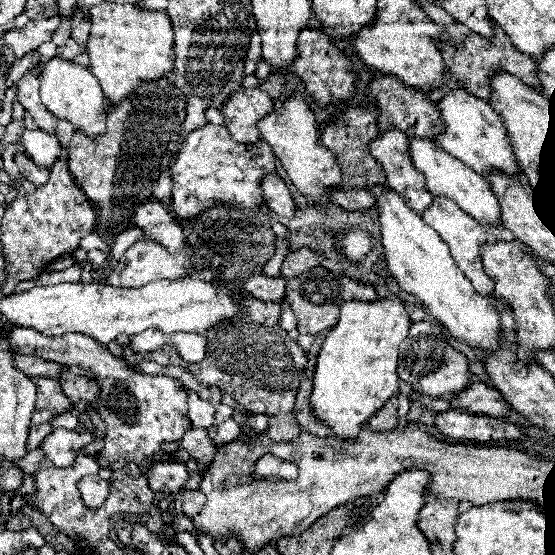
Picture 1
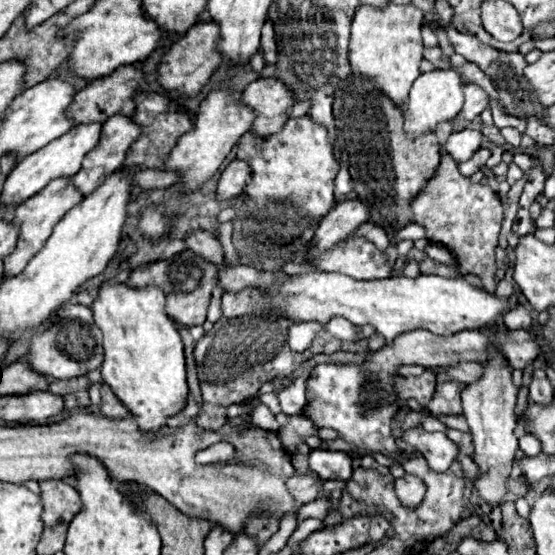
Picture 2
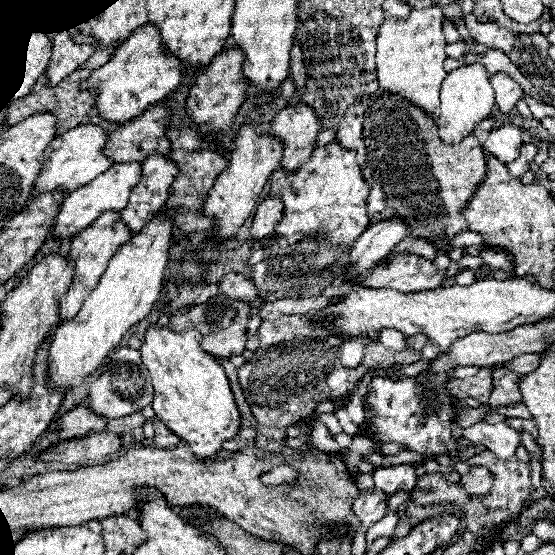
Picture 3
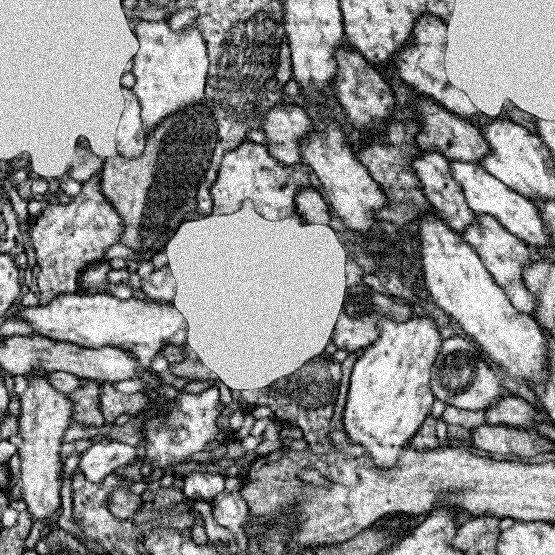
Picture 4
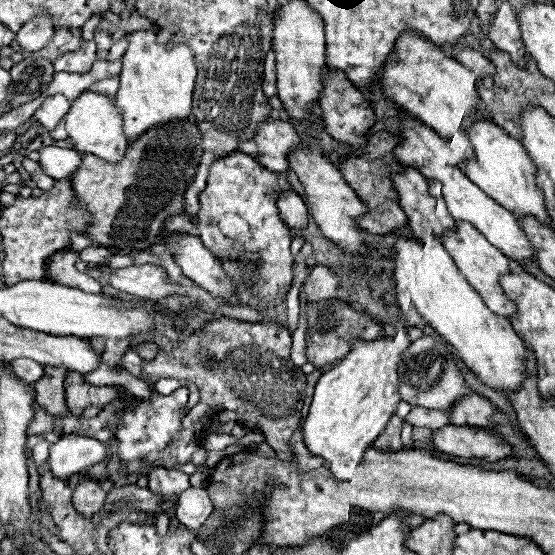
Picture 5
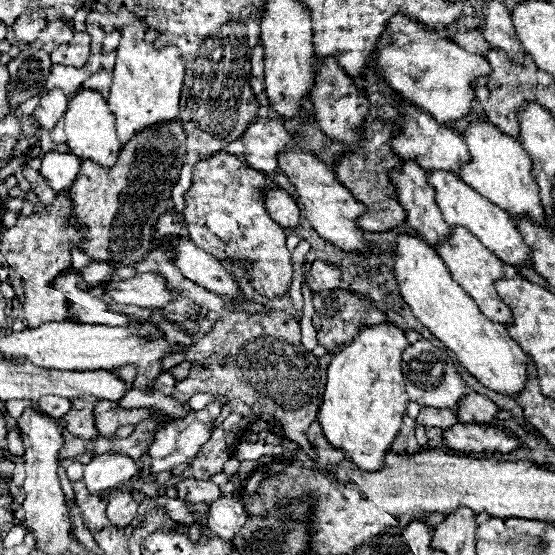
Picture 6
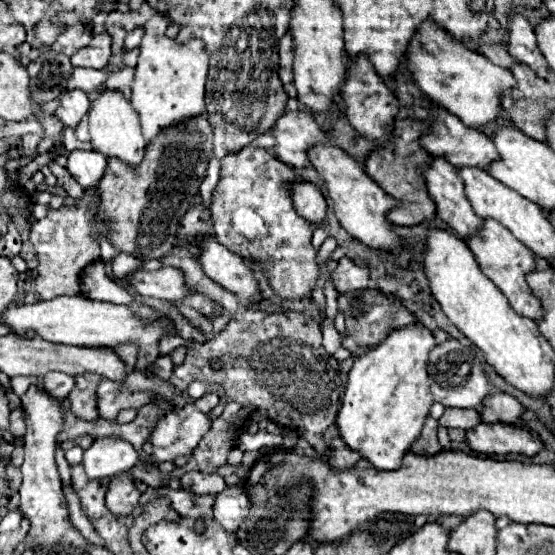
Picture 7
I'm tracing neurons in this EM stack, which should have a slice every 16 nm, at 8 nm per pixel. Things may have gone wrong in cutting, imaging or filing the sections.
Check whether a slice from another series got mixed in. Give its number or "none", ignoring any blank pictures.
none

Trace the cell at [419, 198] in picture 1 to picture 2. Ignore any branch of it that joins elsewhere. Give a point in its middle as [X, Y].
[119, 132]

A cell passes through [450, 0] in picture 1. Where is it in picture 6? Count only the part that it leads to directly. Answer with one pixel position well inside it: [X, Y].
[498, 28]

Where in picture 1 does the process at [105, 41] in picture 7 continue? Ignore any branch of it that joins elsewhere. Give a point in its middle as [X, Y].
[21, 41]

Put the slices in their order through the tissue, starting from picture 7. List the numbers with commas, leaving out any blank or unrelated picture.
7, 6, 5, 4, 3, 2, 1

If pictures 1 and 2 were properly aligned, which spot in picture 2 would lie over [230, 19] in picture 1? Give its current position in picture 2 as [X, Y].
[297, 6]

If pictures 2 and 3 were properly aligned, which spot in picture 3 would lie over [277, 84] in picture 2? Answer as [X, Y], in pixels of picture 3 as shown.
[307, 109]

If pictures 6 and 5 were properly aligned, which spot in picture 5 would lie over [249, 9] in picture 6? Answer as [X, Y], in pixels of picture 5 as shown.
[265, 13]

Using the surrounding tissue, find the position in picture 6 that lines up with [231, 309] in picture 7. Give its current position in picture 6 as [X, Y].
[216, 311]

